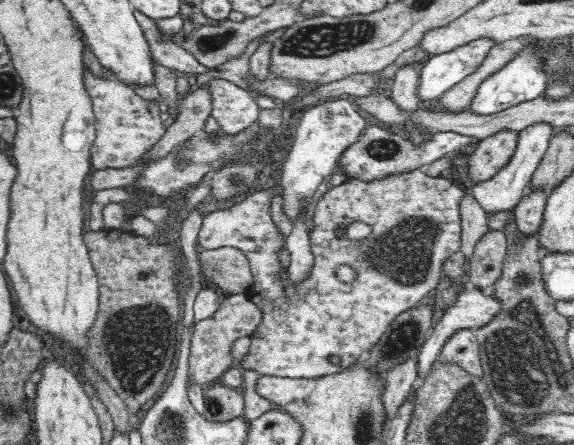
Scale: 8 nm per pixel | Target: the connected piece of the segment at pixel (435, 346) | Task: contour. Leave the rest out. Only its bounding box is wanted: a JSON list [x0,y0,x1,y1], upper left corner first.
[417,283,501,380]

